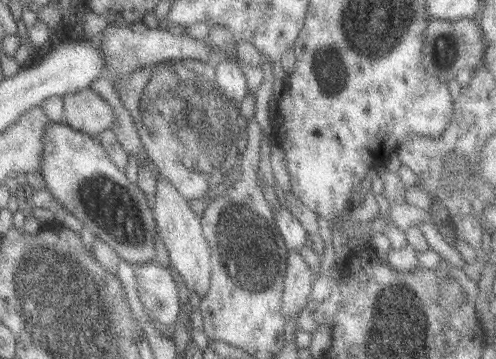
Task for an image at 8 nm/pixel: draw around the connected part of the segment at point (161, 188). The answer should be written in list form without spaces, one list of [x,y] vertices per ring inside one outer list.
[[[160,175],[158,179],[155,194],[150,195],[152,218],[158,230],[158,237],[163,240],[171,269],[179,274],[189,293],[203,298],[209,287],[210,251],[202,236],[200,219],[189,208],[189,201],[183,199],[166,179]]]

